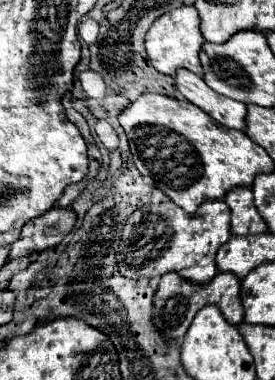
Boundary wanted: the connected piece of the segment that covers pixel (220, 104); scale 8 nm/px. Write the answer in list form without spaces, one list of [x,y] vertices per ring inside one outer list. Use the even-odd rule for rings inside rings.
[[[181,68],[175,74],[175,86],[177,90],[197,108],[207,112],[215,122],[219,122],[225,128],[235,128],[235,130],[245,130],[245,116],[247,116],[247,106],[231,100],[227,96],[217,94],[211,90],[201,76]]]

